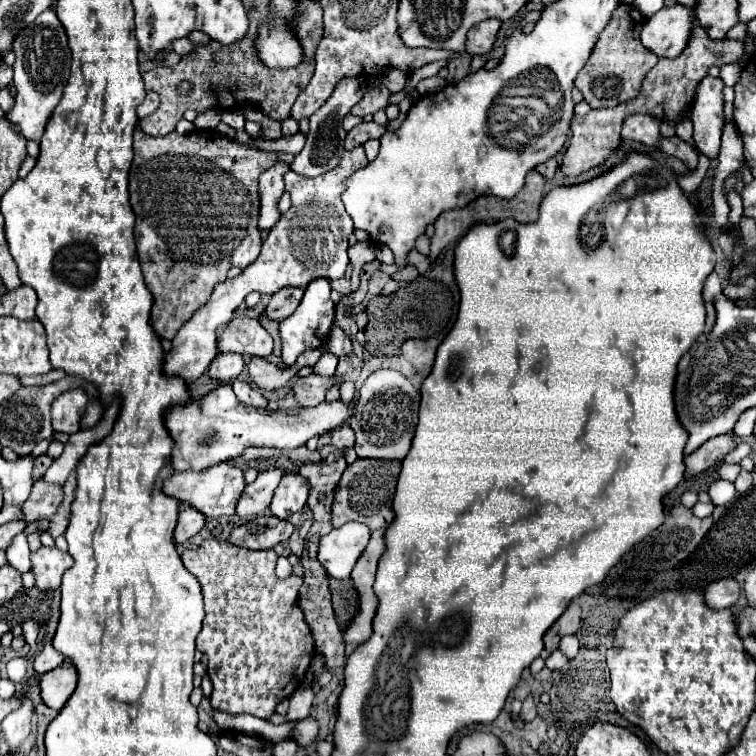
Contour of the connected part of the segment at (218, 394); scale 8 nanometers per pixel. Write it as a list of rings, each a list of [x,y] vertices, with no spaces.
[[[222,384],[216,390],[208,392],[202,400],[188,400],[166,410],[164,426],[174,440],[170,464],[172,470],[206,470],[220,462],[238,458],[250,446],[274,446],[280,450],[292,450],[312,436],[320,436],[328,430],[340,428],[352,414],[354,404],[322,402],[316,408],[286,408],[286,410],[264,410],[242,404],[232,392],[230,384]]]

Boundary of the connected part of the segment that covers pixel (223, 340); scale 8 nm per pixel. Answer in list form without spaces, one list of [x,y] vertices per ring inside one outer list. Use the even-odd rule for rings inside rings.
[[[240,316],[228,322],[224,332],[218,336],[216,348],[224,354],[234,352],[266,358],[272,354],[272,338],[256,318]]]

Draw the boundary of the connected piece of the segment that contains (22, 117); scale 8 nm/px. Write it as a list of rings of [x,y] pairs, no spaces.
[[[52,8],[44,10],[30,26],[26,26],[14,42],[14,86],[18,90],[14,106],[4,114],[4,118],[18,128],[20,136],[26,140],[40,142],[46,122],[52,116],[54,106],[62,98],[62,90],[70,76],[70,48],[64,26],[60,24]]]

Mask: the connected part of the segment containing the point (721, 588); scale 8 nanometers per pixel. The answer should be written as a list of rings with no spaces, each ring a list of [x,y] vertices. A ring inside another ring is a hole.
[[[734,578],[716,580],[704,588],[704,602],[712,610],[732,608],[736,604],[736,600],[740,598],[740,592],[742,592],[742,588]]]

